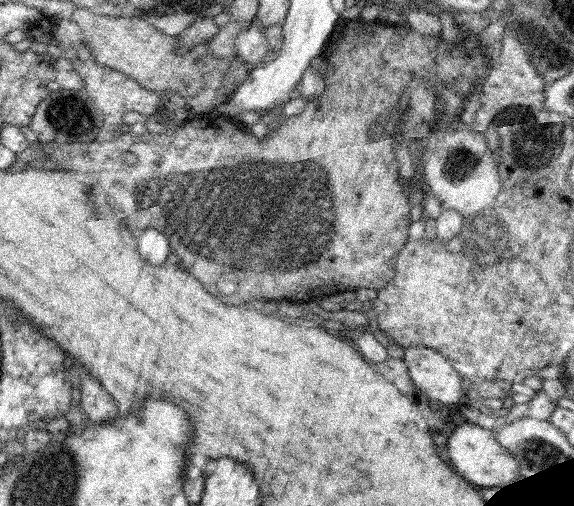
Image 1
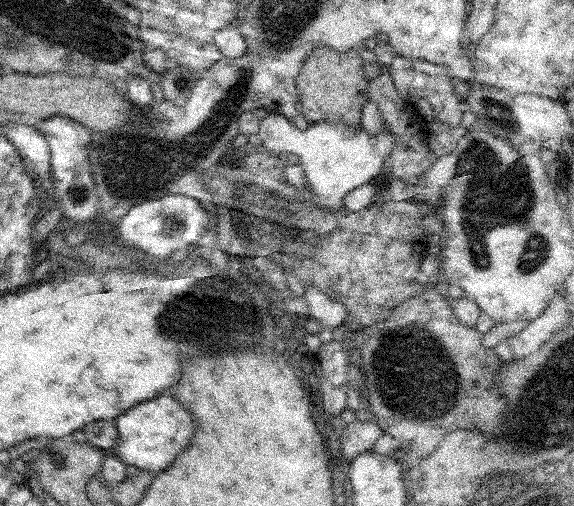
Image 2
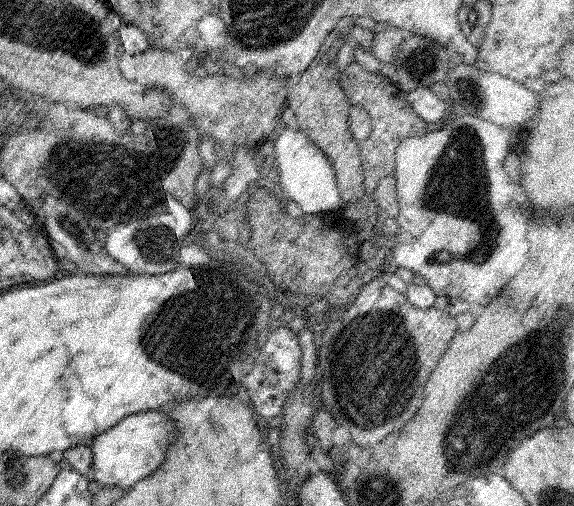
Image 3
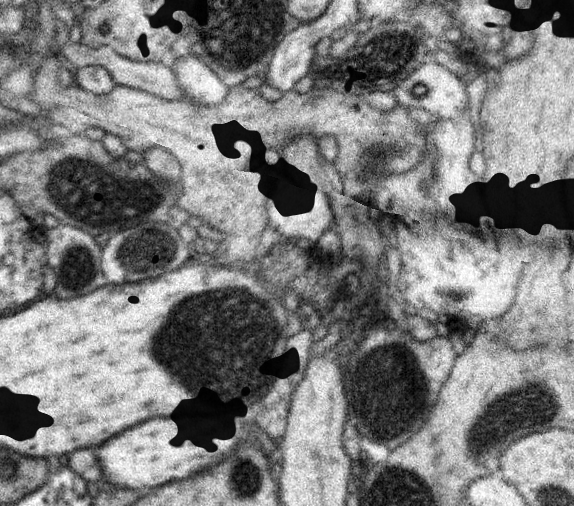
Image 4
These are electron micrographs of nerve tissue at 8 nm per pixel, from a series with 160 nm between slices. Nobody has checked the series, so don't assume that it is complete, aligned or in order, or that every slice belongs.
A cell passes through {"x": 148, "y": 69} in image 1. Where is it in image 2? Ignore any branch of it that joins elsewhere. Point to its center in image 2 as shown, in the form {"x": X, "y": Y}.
{"x": 330, "y": 87}

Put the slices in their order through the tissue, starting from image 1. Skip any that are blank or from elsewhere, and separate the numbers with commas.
1, 2, 3, 4

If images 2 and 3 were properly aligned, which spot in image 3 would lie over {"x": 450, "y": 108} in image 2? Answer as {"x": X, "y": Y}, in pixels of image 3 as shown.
{"x": 435, "y": 97}

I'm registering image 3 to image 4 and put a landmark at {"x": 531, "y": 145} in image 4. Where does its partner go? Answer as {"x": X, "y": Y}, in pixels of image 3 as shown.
{"x": 573, "y": 129}

